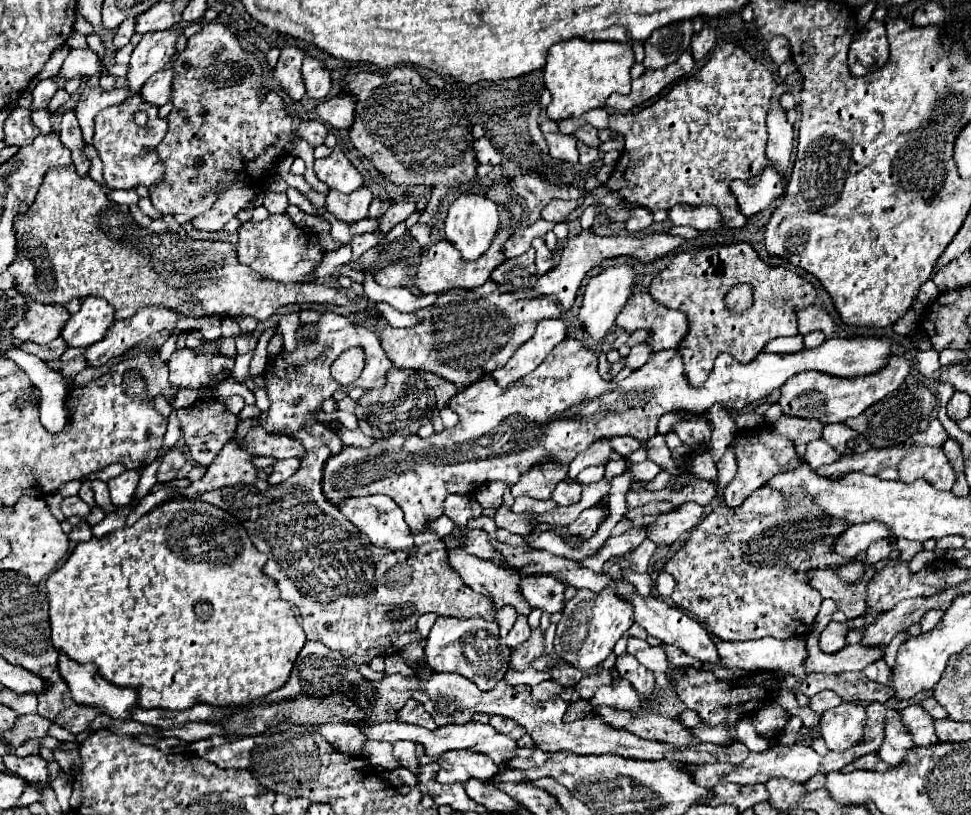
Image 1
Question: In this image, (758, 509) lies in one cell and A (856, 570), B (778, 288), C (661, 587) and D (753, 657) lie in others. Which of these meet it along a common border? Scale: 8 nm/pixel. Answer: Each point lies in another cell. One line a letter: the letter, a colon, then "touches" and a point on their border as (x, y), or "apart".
A: touches (845, 565)
B: apart
C: touches (674, 581)
D: touches (757, 639)

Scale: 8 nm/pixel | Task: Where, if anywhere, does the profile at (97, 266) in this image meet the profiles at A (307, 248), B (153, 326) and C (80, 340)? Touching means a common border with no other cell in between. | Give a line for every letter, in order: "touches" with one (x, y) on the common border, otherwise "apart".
A: touches (263, 274)
B: touches (150, 305)
C: touches (102, 299)

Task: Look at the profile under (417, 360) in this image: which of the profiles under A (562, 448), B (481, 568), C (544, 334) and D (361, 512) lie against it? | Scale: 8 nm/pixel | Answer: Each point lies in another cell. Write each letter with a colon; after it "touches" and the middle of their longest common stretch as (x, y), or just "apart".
A: touches (476, 381)
B: apart
C: touches (523, 344)
D: apart

